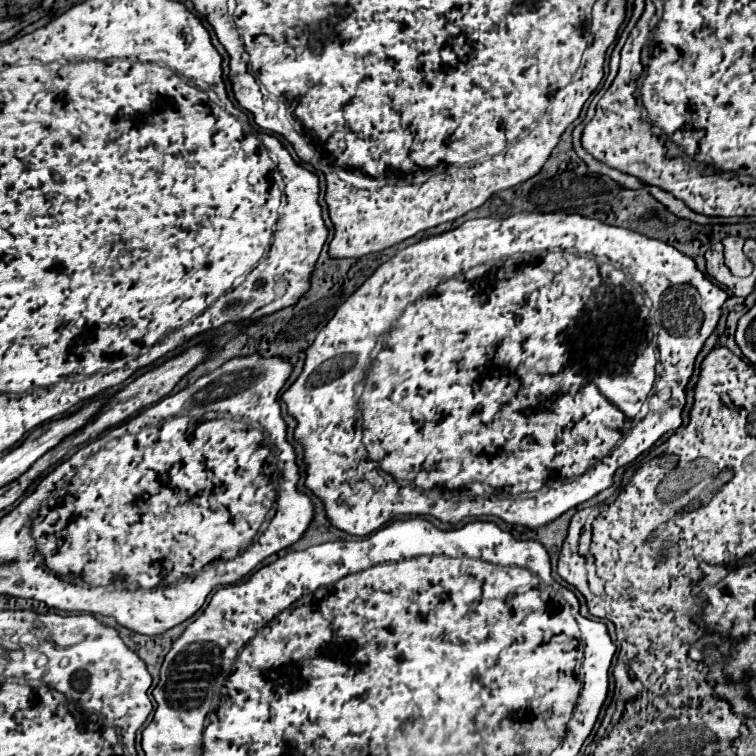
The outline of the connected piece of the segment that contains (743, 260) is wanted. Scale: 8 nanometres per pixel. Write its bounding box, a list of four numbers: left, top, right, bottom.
[722,236,754,276]

